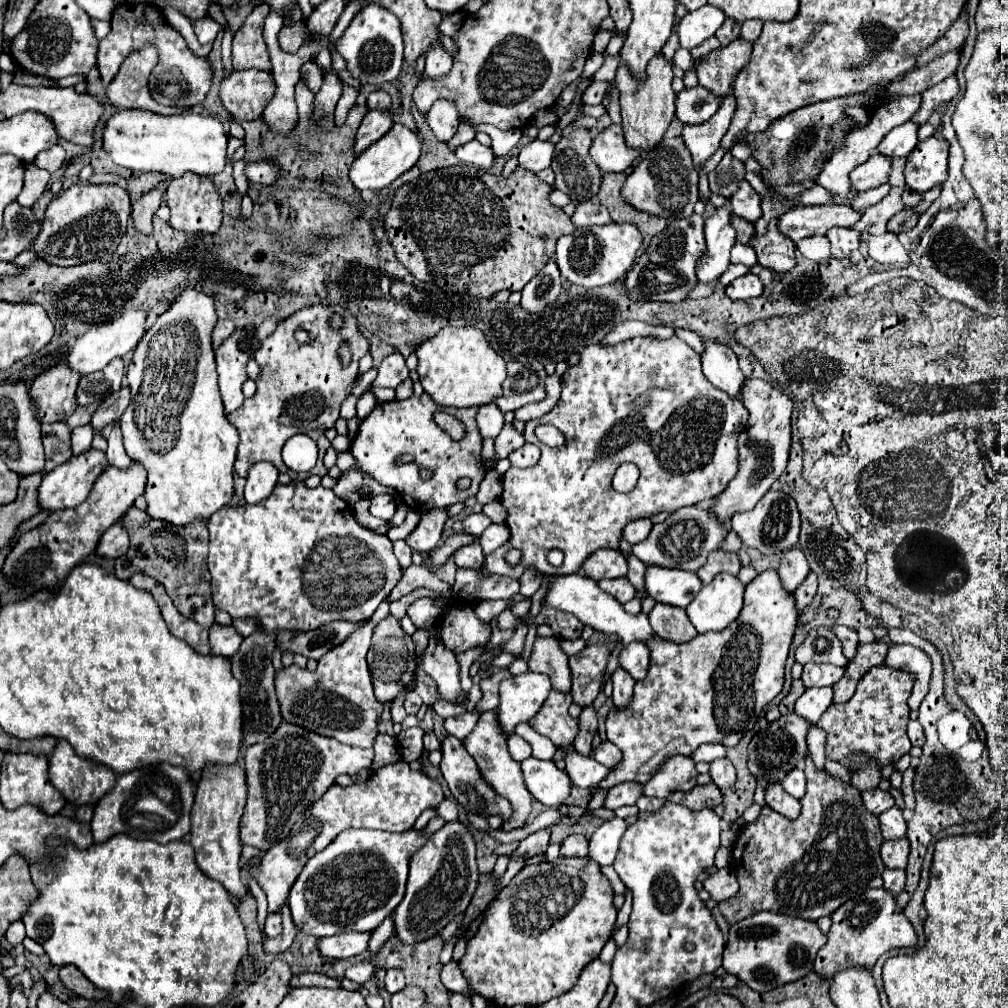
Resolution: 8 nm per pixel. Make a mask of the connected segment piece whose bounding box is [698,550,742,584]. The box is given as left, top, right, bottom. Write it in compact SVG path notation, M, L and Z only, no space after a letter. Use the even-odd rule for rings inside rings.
M716 550L708 556L706 564L698 570L698 576L704 584L708 584L712 580L712 576L716 576L718 572L728 572L728 574L738 574L740 570L740 558L736 552L724 552L724 550Z

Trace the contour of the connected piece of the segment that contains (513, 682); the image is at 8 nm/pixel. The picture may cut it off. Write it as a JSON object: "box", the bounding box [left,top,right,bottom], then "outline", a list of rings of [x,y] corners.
{"box":[498,672,552,736],"outline":[[[524,672],[500,682],[498,720],[502,730],[512,736],[518,722],[528,722],[544,704],[552,690],[548,674]]]}

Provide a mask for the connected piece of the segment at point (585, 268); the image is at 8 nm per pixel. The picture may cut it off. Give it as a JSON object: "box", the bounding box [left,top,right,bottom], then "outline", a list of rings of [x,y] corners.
{"box":[556,224,642,288],"outline":[[[606,224],[592,228],[576,228],[572,234],[562,236],[556,248],[556,264],[562,276],[584,288],[604,286],[620,280],[634,264],[636,252],[642,246],[642,236],[634,224]]]}

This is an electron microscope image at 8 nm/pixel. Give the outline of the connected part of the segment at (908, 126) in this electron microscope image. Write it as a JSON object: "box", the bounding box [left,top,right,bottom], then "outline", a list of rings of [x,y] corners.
{"box":[878,120,920,158],"outline":[[[912,120],[892,128],[892,132],[888,132],[888,136],[880,142],[878,152],[888,158],[906,158],[918,144],[918,128],[920,126]]]}

